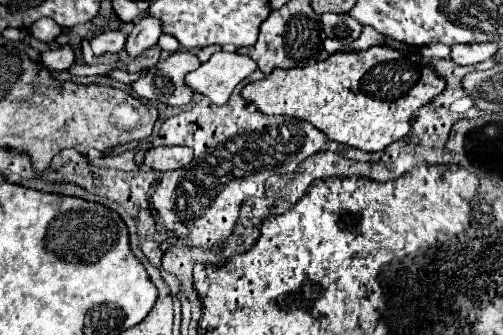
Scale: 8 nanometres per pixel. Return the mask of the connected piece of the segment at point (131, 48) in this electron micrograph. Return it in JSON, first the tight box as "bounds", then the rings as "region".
{"bounds":[125,16,161,58],"region":[[[143,16],[135,22],[133,30],[127,36],[125,42],[125,52],[135,58],[139,54],[143,54],[147,48],[157,44],[157,38],[161,34],[161,24],[157,24],[157,20],[153,20],[151,16]]]}

